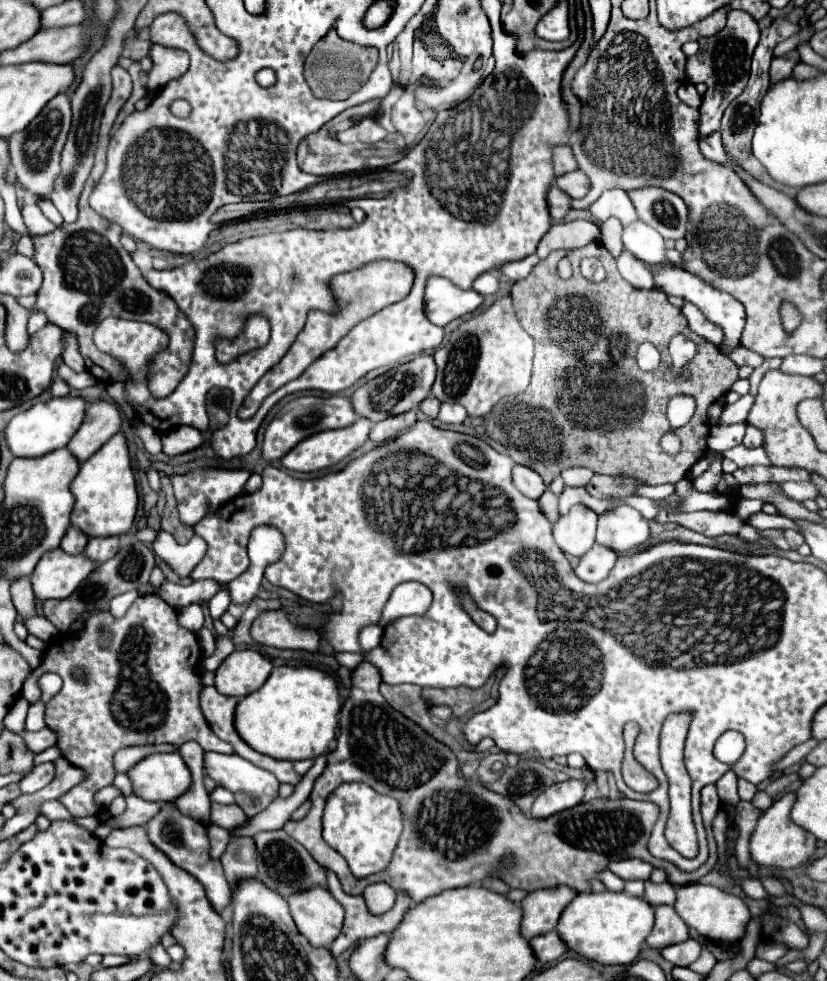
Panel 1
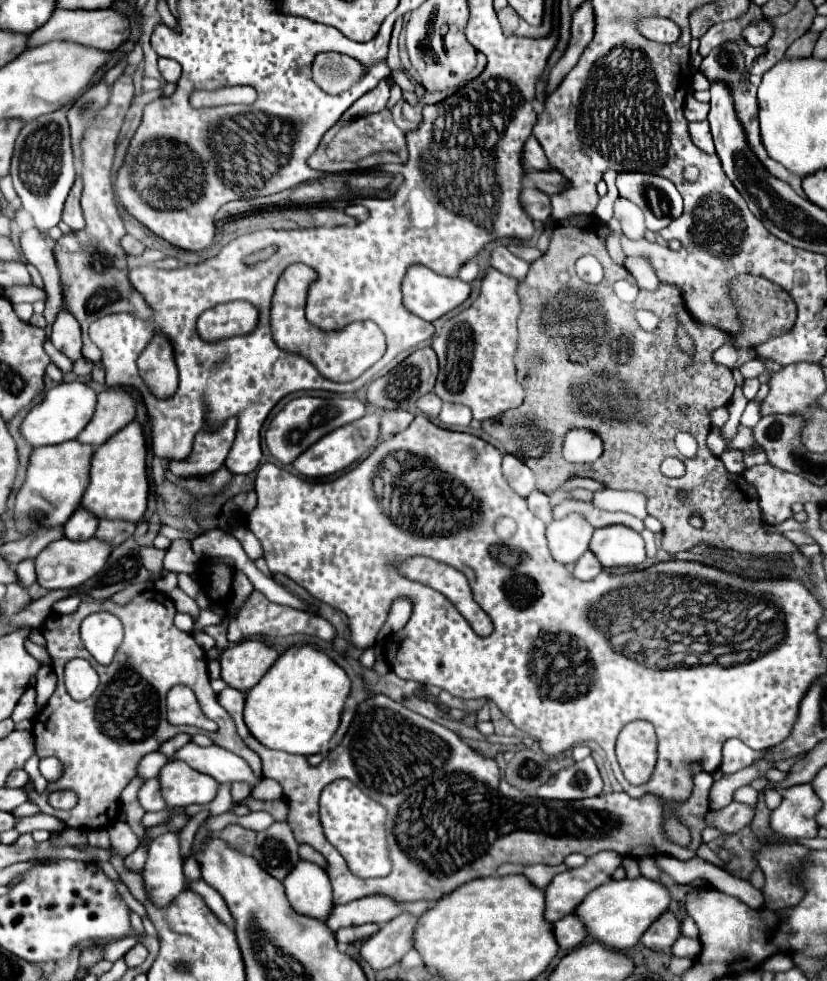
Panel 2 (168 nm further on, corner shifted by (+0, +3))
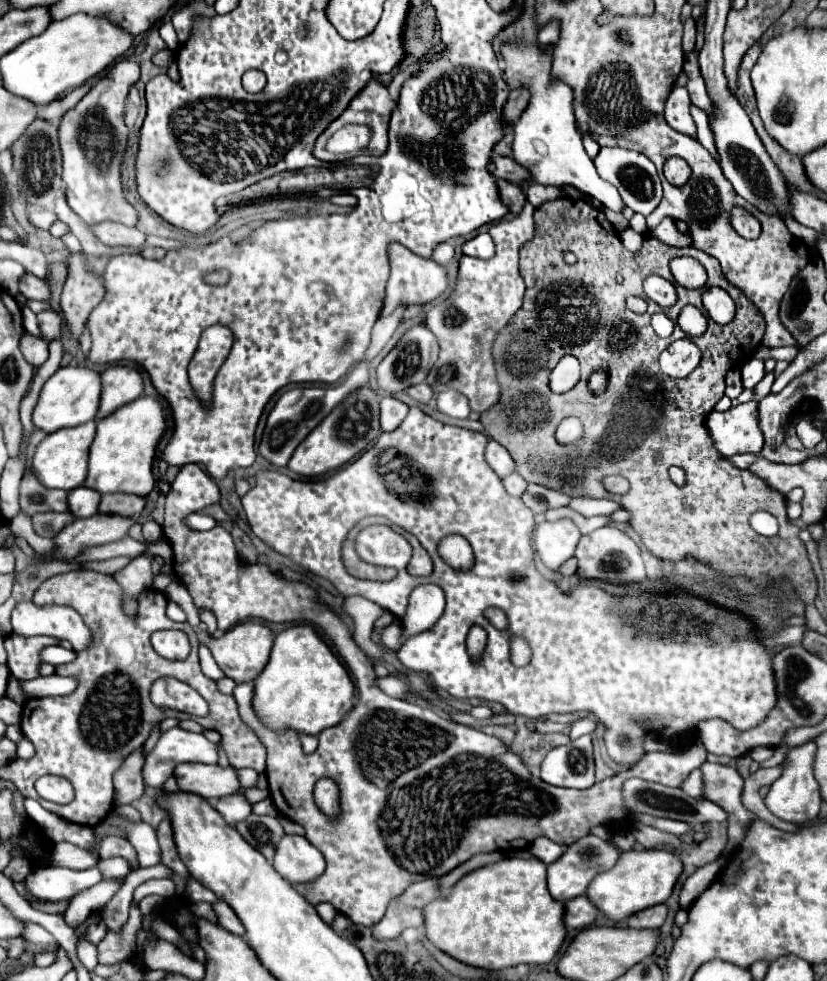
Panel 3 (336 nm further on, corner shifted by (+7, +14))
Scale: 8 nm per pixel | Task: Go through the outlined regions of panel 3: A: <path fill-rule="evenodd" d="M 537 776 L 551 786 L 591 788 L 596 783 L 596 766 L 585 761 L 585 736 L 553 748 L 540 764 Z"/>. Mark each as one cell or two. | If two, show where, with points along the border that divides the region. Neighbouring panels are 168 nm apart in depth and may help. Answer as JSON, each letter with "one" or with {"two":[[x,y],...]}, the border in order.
{"A":"one"}

